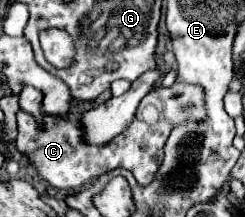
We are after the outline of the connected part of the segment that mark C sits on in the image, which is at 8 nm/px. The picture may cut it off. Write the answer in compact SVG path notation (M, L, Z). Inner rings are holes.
M176 82L171 87L154 87L138 105L136 119L128 125L128 129L112 139L112 143L103 146L84 145L79 141L79 132L82 132L80 116L72 112L66 117L44 117L46 129L36 131L34 117L26 111L18 111L18 143L16 147L28 155L30 163L38 169L38 175L56 189L78 189L86 183L98 179L100 175L124 167L132 171L140 187L150 185L156 179L156 173L164 159L164 143L174 129L174 125L184 123L188 119L204 121L206 107L204 107L204 89L198 85ZM184 103L194 103L194 109L186 113L182 107Z

